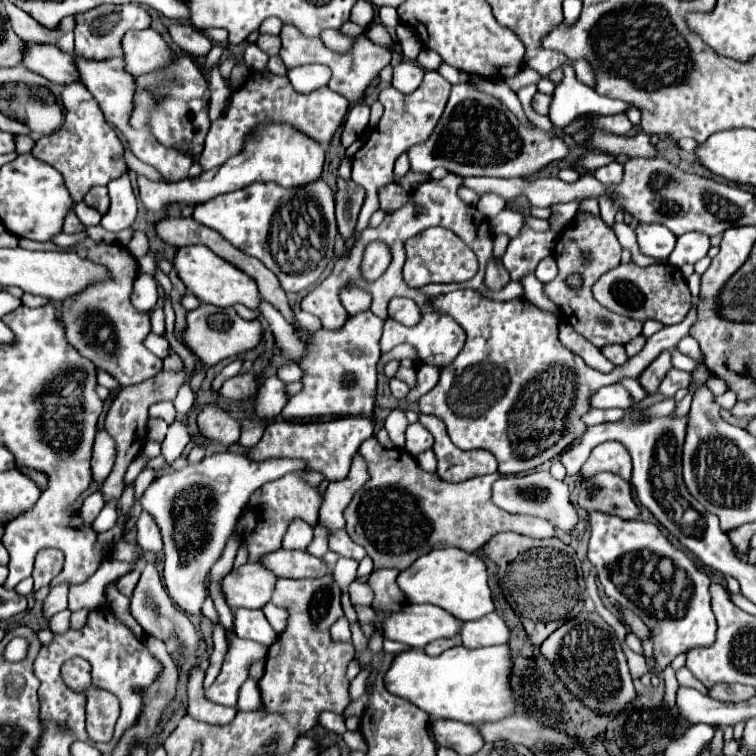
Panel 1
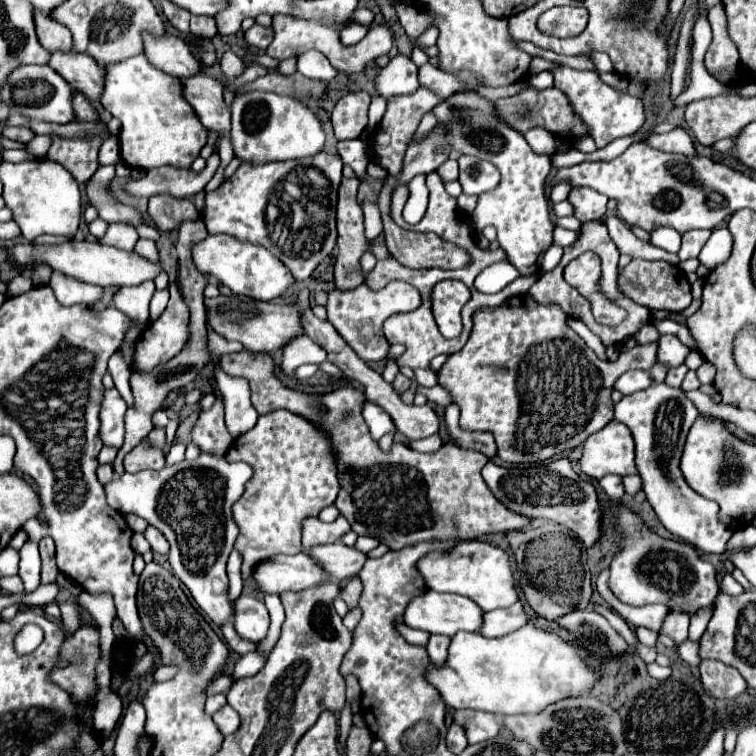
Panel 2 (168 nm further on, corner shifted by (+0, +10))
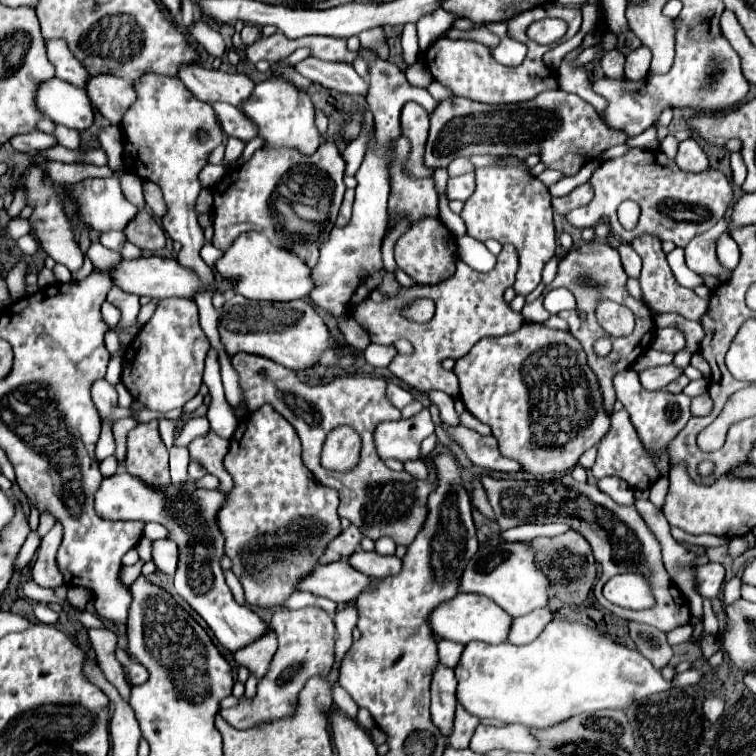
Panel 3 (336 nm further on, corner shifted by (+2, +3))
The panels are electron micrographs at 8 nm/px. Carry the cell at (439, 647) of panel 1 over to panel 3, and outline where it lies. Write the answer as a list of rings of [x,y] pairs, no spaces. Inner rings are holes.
[[[437,663],[431,679],[431,717],[443,735],[449,735],[453,727],[453,717],[457,707],[455,687],[457,681],[453,669],[445,667],[443,663]]]

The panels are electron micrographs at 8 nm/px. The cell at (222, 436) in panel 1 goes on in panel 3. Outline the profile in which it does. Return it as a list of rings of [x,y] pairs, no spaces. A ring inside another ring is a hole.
[[[209,431],[207,435],[197,437],[189,443],[191,459],[199,461],[207,469],[207,473],[211,473],[219,479],[221,491],[231,491],[231,487],[233,487],[233,479],[223,467],[223,457],[227,451],[229,451],[229,441],[219,437],[213,431]]]

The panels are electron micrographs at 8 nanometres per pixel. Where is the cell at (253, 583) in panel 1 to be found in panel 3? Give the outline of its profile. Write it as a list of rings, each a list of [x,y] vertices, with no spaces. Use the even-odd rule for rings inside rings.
[[[335,561],[327,565],[315,565],[311,573],[301,577],[295,585],[297,591],[309,591],[317,597],[325,597],[335,601],[337,605],[345,605],[357,599],[365,587],[369,587],[369,577],[353,571],[349,563]]]

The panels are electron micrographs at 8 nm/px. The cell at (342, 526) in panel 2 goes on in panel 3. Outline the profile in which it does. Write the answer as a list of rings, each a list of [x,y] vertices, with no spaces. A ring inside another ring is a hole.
[[[349,525],[347,529],[341,531],[341,535],[337,535],[325,549],[325,553],[321,555],[319,563],[333,563],[339,559],[349,557],[353,551],[359,549],[359,541],[361,541],[361,533],[357,531],[357,527]]]

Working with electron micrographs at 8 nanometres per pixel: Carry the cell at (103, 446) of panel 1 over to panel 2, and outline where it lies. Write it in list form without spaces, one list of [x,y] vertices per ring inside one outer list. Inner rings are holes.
[[[117,388],[105,390],[101,404],[101,440],[107,446],[121,448],[123,444],[123,416],[127,412],[127,404],[117,392]]]

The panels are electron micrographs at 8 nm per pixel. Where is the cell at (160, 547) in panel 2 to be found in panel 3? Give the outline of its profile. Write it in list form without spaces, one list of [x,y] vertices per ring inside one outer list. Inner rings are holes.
[[[157,539],[153,541],[153,563],[159,571],[173,575],[177,567],[177,545],[169,539]]]

